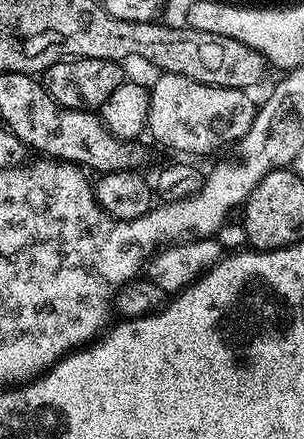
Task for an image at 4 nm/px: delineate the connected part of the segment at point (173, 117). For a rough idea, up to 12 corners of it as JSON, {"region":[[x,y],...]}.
{"region":[[161,72],[147,132],[180,153],[239,143],[256,118],[243,89]]}

